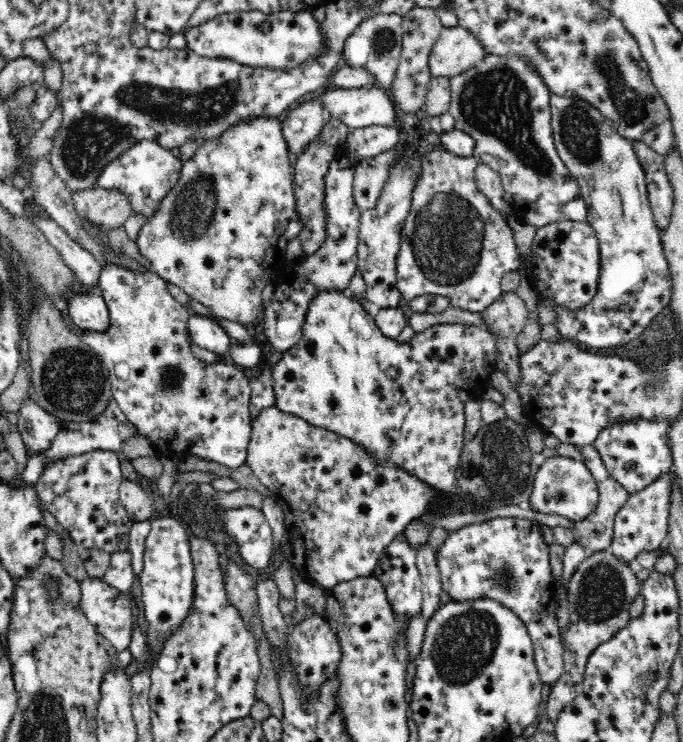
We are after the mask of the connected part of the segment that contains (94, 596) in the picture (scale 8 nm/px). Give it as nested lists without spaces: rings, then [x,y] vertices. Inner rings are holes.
[[[86,577],[80,583],[80,602],[76,604],[76,609],[82,611],[86,618],[96,627],[96,630],[108,639],[108,642],[122,652],[129,648],[133,633],[133,608],[131,600],[122,591],[110,586],[103,578]]]

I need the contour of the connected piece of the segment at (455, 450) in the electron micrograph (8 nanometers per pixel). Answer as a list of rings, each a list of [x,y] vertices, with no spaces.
[[[323,291],[317,293],[316,297],[310,300],[306,319],[301,331],[300,340],[283,353],[282,358],[274,364],[270,377],[272,377],[276,402],[274,407],[288,414],[296,415],[308,423],[308,425],[331,430],[340,436],[352,439],[356,444],[361,444],[368,452],[377,456],[381,462],[393,464],[403,468],[406,472],[417,476],[425,484],[429,484],[436,490],[447,491],[447,496],[456,496],[461,490],[456,485],[456,470],[458,460],[464,442],[464,406],[469,401],[481,401],[482,395],[491,387],[491,374],[497,369],[496,360],[497,346],[495,337],[489,330],[481,326],[463,326],[463,324],[448,324],[432,326],[415,336],[405,344],[396,343],[396,339],[390,339],[381,334],[379,327],[375,324],[375,318],[364,311],[364,308],[357,300],[350,298],[349,294],[342,291]]]

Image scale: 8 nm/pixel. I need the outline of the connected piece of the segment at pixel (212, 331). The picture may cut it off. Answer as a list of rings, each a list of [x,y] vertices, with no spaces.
[[[191,316],[187,330],[194,344],[214,353],[218,361],[230,362],[232,339],[216,321],[208,317]]]

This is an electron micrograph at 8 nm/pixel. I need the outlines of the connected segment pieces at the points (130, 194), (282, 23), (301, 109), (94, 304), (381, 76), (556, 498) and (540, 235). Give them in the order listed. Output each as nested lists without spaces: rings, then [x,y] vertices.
[[[143,140],[106,166],[98,177],[97,186],[120,191],[130,201],[132,214],[141,214],[145,223],[157,213],[162,199],[176,190],[182,167],[183,162],[174,155],[174,151],[166,150],[156,142]]]
[[[258,10],[226,13],[182,30],[187,49],[202,57],[229,58],[248,66],[286,68],[298,66],[302,60],[321,52],[325,46],[320,23],[310,11],[278,11],[264,14]]]
[[[314,97],[301,103],[286,116],[281,124],[282,135],[290,152],[300,154],[320,132],[326,120],[321,97]]]
[[[70,292],[70,298],[65,301],[68,310],[67,321],[78,330],[106,331],[110,327],[110,314],[105,299],[96,292]]]
[[[376,15],[362,21],[356,30],[345,40],[344,62],[356,69],[364,69],[372,75],[372,86],[389,92],[397,73],[402,44],[402,20],[396,15]]]
[[[562,455],[543,459],[530,488],[528,503],[532,510],[542,514],[557,514],[575,523],[583,521],[594,512],[599,500],[596,479],[583,460]]]
[[[551,222],[537,230],[530,248],[531,252],[526,258],[526,274],[529,276],[529,282],[531,282],[534,291],[539,297],[552,299],[552,302],[570,310],[578,310],[580,306],[592,301],[599,286],[600,247],[596,232],[588,222]]]

